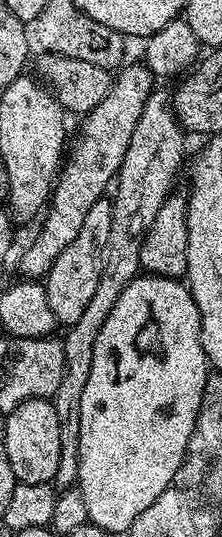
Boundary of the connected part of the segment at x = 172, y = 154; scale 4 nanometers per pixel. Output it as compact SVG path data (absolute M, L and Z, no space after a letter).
M160 88L153 89L152 95L146 100L146 108L142 108L142 116L138 116L138 124L134 124L134 136L130 136L130 148L126 148L126 156L122 160L118 181L114 186L116 198L111 199L110 237L106 240L106 252L102 256L102 276L98 276L98 288L94 288L94 297L90 299L82 320L78 320L78 324L67 327L62 334L64 371L62 372L62 384L58 384L58 392L54 395L62 432L62 456L58 456L58 472L54 479L57 487L75 487L80 477L80 409L82 408L82 391L86 388L86 380L90 376L90 364L94 360L94 340L98 340L98 332L102 332L102 324L106 324L106 316L110 316L110 308L118 304L118 296L126 292L126 288L135 278L141 277L142 240L150 224L154 224L154 216L158 216L158 208L162 208L168 195L173 193L172 180L184 160L184 138L186 139L186 134L172 110L169 91L166 92Z

